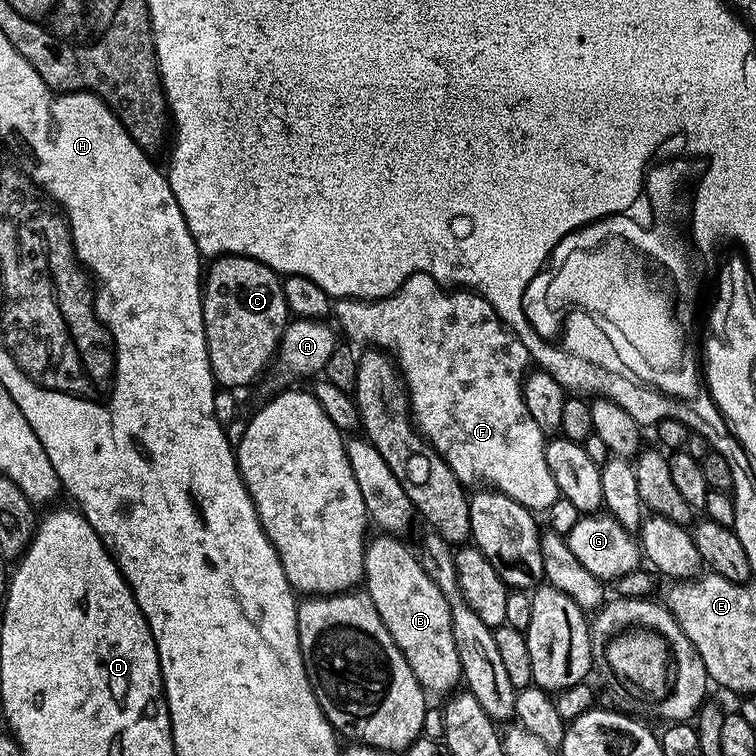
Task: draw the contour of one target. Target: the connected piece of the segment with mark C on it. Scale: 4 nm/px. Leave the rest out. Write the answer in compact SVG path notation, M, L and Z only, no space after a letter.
M218 256L209 264L202 280L206 350L217 385L240 390L267 366L268 340L279 342L288 328L284 285L274 269L249 256Z

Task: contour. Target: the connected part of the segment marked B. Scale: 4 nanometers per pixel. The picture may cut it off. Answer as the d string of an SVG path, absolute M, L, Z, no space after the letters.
M379 534L364 549L364 579L368 597L374 602L390 638L402 650L420 685L429 693L453 691L462 680L460 659L454 642L450 606L438 586L422 570L420 557L392 534Z

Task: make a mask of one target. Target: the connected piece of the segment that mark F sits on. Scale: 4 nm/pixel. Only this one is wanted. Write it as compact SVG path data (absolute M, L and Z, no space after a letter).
M416 272L406 278L398 291L381 300L337 299L334 316L340 319L349 341L365 340L365 345L390 350L408 385L415 423L461 484L494 486L495 491L505 492L514 502L533 510L546 510L561 499L558 482L554 482L554 474L546 466L546 433L526 410L524 378L530 368L528 351L489 300L479 292L449 290L433 276Z

